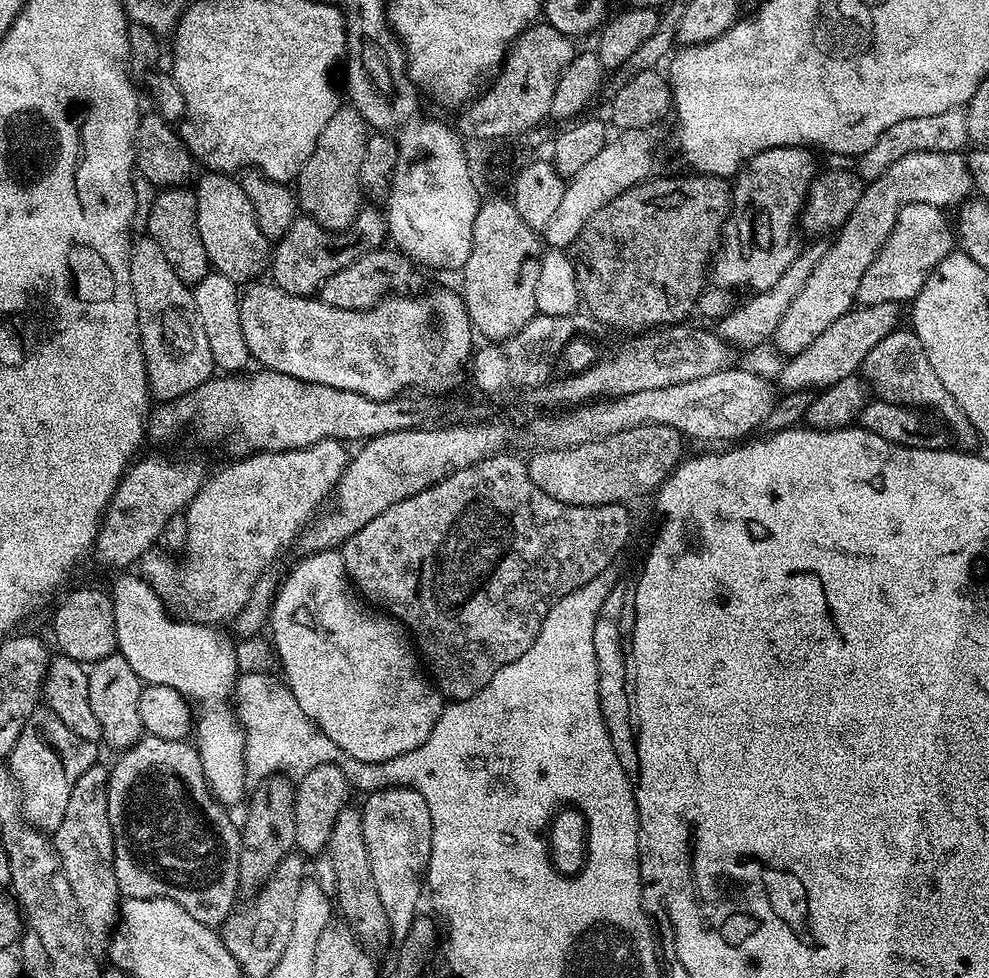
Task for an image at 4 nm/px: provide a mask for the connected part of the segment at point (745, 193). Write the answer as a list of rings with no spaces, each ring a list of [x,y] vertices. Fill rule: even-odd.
[[[789,146],[787,148],[763,148],[761,152],[751,156],[751,158],[746,161],[743,167],[741,167],[740,171],[736,173],[734,179],[731,181],[731,184],[730,184],[730,187],[732,189],[732,206],[728,210],[728,219],[725,220],[724,222],[722,235],[718,245],[718,251],[715,253],[714,259],[710,265],[711,279],[713,278],[716,279],[713,281],[715,281],[715,283],[719,285],[719,287],[726,288],[729,290],[737,290],[736,288],[752,288],[748,290],[751,290],[753,293],[758,293],[758,292],[761,292],[762,290],[770,290],[770,286],[774,286],[774,282],[778,282],[778,278],[782,278],[782,274],[786,274],[786,266],[790,266],[790,262],[794,262],[794,258],[796,257],[796,255],[798,255],[798,247],[796,248],[796,228],[798,232],[798,225],[801,223],[801,220],[802,220],[804,205],[808,199],[808,191],[810,190],[810,186],[812,185],[813,180],[815,180],[818,175],[818,167],[816,168],[816,160],[808,152],[811,152],[811,151],[809,151],[809,149],[804,146]]]

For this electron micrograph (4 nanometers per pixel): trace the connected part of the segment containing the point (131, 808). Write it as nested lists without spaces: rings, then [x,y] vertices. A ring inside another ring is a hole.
[[[143,735],[137,744],[123,749],[120,756],[108,768],[108,817],[110,818],[110,830],[112,831],[112,870],[116,884],[119,886],[121,893],[127,899],[134,898],[164,898],[172,900],[190,918],[194,918],[199,924],[205,924],[207,928],[216,930],[227,921],[234,909],[233,900],[238,893],[240,885],[240,850],[238,847],[238,836],[235,831],[231,832],[228,827],[231,826],[232,820],[227,816],[225,809],[210,795],[208,785],[204,782],[204,771],[200,769],[200,756],[195,747],[187,739],[167,740],[166,738],[154,738],[150,735]]]

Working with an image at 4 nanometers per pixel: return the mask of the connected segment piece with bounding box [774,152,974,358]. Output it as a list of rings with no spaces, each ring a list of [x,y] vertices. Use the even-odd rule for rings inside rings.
[[[964,152],[908,154],[898,158],[898,162],[894,162],[894,166],[890,166],[886,170],[886,174],[882,174],[877,180],[867,181],[862,198],[858,198],[858,206],[854,206],[850,218],[835,233],[836,241],[825,247],[822,258],[818,262],[818,266],[814,266],[806,286],[802,286],[802,290],[794,298],[794,302],[790,302],[790,306],[782,314],[774,335],[777,350],[785,352],[783,355],[788,358],[797,356],[802,350],[806,350],[806,346],[810,346],[810,342],[814,342],[814,338],[818,338],[818,334],[822,334],[822,330],[826,330],[826,326],[830,326],[830,322],[838,322],[838,318],[842,318],[847,312],[852,311],[857,303],[856,294],[858,286],[862,282],[862,274],[866,274],[866,270],[870,270],[874,258],[880,253],[884,243],[888,241],[888,235],[894,230],[894,222],[904,205],[933,204],[934,207],[944,210],[947,209],[947,204],[952,204],[955,200],[962,200],[968,195],[971,197],[973,192],[970,166]]]

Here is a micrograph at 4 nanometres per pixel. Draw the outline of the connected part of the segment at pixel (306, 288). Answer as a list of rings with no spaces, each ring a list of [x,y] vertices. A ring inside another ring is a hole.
[[[361,207],[360,213],[357,214],[356,220],[350,225],[345,232],[326,232],[317,231],[317,236],[312,236],[314,225],[311,216],[303,214],[297,215],[293,224],[286,230],[280,240],[275,241],[274,247],[270,252],[270,276],[271,283],[277,284],[282,290],[286,290],[295,296],[312,296],[319,293],[320,285],[325,280],[330,279],[334,274],[338,274],[338,270],[342,270],[346,266],[350,266],[350,262],[357,260],[364,252],[373,252],[375,248],[381,247],[385,243],[388,236],[388,225],[386,216],[383,211],[380,212],[376,208]]]

